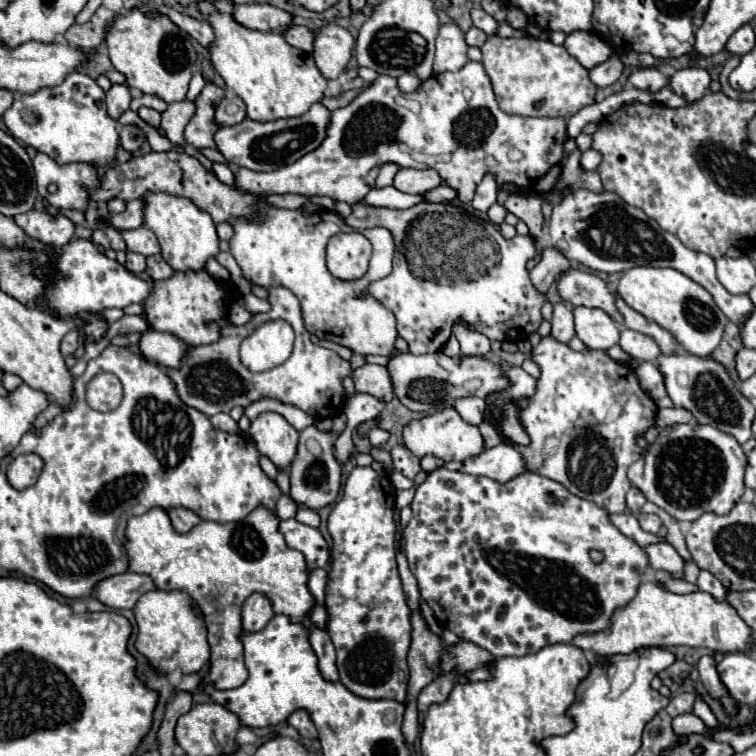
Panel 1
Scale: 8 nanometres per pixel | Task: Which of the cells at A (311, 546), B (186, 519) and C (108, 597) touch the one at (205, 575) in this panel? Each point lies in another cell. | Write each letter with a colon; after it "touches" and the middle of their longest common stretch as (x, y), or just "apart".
A: touches (290, 547)
B: touches (176, 529)
C: touches (144, 574)

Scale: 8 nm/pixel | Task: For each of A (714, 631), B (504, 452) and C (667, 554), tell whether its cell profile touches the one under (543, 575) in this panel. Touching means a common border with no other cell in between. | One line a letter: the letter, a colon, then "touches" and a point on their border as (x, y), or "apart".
A: touches (613, 614)
B: touches (490, 478)
C: touches (648, 560)

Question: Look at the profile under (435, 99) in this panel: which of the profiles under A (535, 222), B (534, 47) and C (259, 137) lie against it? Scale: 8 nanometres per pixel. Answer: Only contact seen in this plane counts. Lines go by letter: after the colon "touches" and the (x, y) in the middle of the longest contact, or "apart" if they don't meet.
A: touches (530, 193)
B: touches (507, 112)
C: touches (295, 160)

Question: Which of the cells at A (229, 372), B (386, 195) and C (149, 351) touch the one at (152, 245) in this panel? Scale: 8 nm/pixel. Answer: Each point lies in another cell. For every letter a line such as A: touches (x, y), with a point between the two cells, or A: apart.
A: apart
B: apart
C: apart

